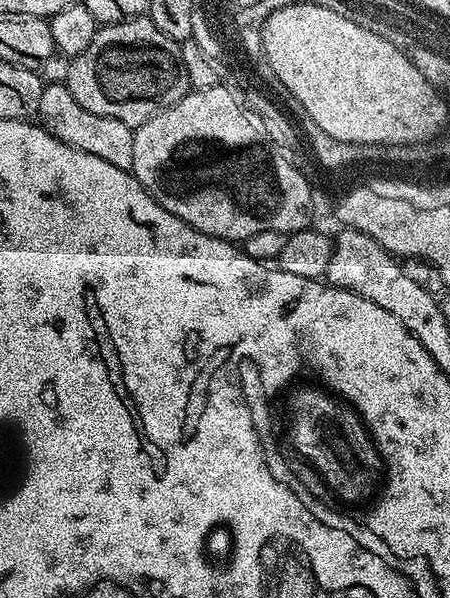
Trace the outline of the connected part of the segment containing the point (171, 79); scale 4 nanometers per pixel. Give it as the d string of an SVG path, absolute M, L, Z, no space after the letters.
M148 16L125 18L122 22L110 22L97 29L95 40L87 44L87 52L79 52L79 56L70 61L65 85L71 96L75 96L75 100L87 108L87 112L123 120L123 124L134 128L142 126L161 110L171 108L191 90L187 64L183 64L181 55L181 43L167 36L167 32L159 32Z

